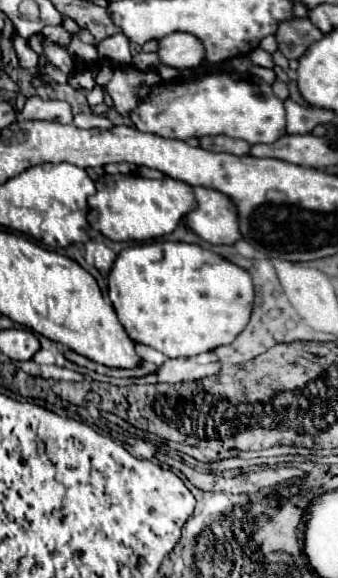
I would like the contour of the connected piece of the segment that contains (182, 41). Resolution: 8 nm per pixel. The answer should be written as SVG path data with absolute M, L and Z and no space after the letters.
M173 32L159 40L161 62L171 68L195 68L205 60L205 48L193 34Z

